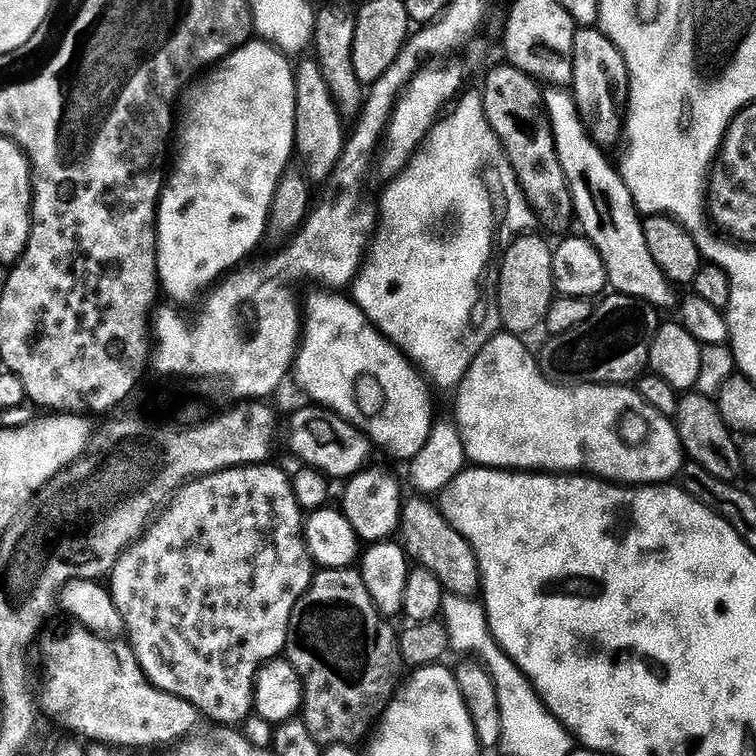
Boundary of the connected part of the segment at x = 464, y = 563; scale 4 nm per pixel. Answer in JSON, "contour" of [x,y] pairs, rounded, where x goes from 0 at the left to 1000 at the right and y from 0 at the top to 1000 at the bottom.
{"contour":[[[542,655],[530,669],[528,713],[532,716],[536,730],[546,742],[557,746],[560,755],[566,759],[579,759],[582,772],[589,784],[598,784],[615,790],[628,790],[636,782],[635,745],[630,729],[622,717],[601,696],[575,665],[565,661],[565,655]]]}

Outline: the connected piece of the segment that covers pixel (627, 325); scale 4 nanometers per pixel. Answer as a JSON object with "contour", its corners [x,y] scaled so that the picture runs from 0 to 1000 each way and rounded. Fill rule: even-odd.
{"contour":[[[804,389],[787,403],[783,419],[766,434],[749,437],[741,444],[726,448],[725,462],[717,471],[717,485],[729,501],[737,505],[771,505],[775,508],[835,509],[858,485],[862,444],[870,433],[869,409],[854,397],[819,389]]]}

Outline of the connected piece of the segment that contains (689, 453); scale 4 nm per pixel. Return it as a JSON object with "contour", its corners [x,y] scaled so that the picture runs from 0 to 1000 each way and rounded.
{"contour":[[[910,516],[901,524],[905,525],[894,540],[892,560],[909,607],[917,614],[929,616],[939,627],[944,627],[944,632],[955,632],[963,640],[974,640],[979,624],[985,623],[984,606],[979,601],[975,578],[955,553],[946,528],[940,522],[930,524],[926,516]]]}

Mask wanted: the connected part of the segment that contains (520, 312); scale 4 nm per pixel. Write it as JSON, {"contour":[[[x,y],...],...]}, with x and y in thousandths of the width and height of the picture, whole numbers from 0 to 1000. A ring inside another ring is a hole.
{"contour":[[[684,311],[683,319],[668,331],[661,349],[661,388],[656,392],[661,401],[661,423],[676,443],[687,446],[721,427],[725,406],[733,396],[730,328],[717,313],[704,311]]]}

